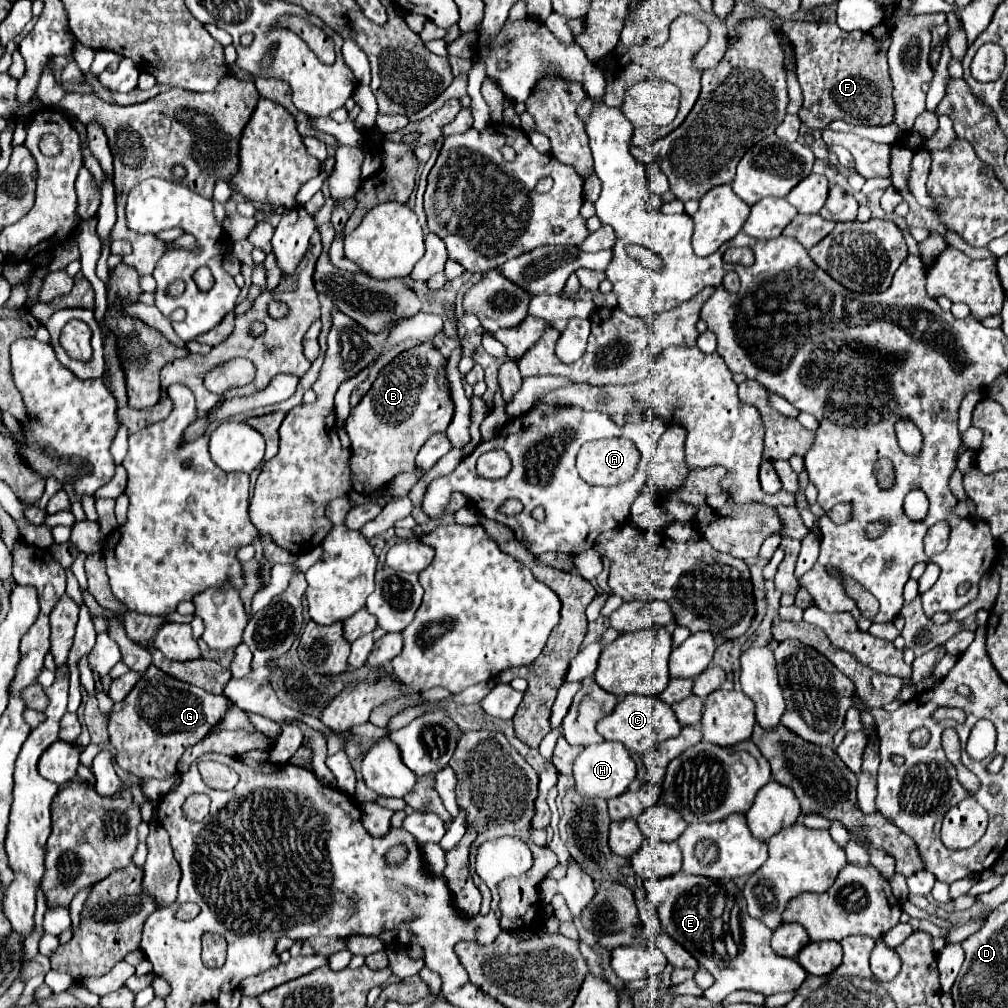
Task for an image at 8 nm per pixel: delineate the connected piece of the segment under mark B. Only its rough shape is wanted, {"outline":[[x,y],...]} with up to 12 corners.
{"outline":[[423,343],[381,369],[351,409],[355,491],[415,469],[453,417]]}

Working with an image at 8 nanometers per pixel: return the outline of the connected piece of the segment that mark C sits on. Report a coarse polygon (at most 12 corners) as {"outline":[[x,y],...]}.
{"outline":[[625,695],[597,723],[607,741],[643,753],[681,731],[659,697]]}

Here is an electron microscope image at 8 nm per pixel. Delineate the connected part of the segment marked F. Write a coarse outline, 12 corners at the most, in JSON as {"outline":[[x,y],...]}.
{"outline":[[783,21],[801,121],[895,117],[885,51],[835,23]]}

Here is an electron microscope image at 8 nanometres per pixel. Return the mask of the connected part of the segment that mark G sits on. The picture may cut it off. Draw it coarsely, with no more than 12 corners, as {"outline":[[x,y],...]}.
{"outline":[[151,665],[109,719],[115,763],[165,779],[231,703]]}

